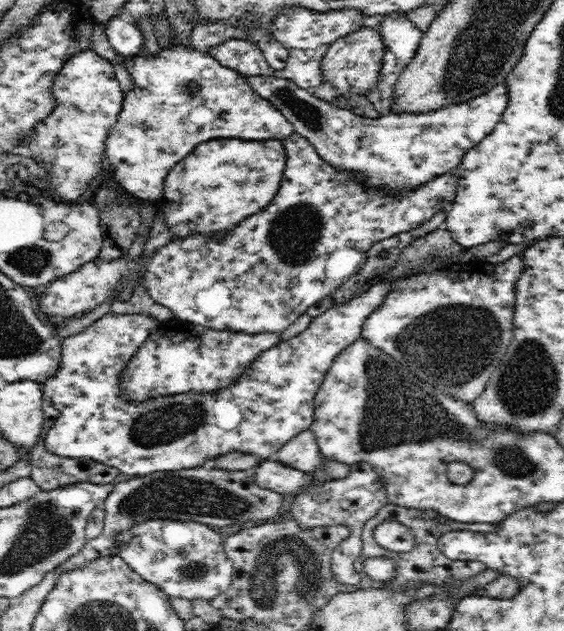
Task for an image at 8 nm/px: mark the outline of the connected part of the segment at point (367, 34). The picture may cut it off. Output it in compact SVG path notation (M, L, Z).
M359 27L345 37L337 38L321 60L322 79L337 90L337 102L344 103L351 95L367 96L377 88L383 69L385 42L381 27Z

